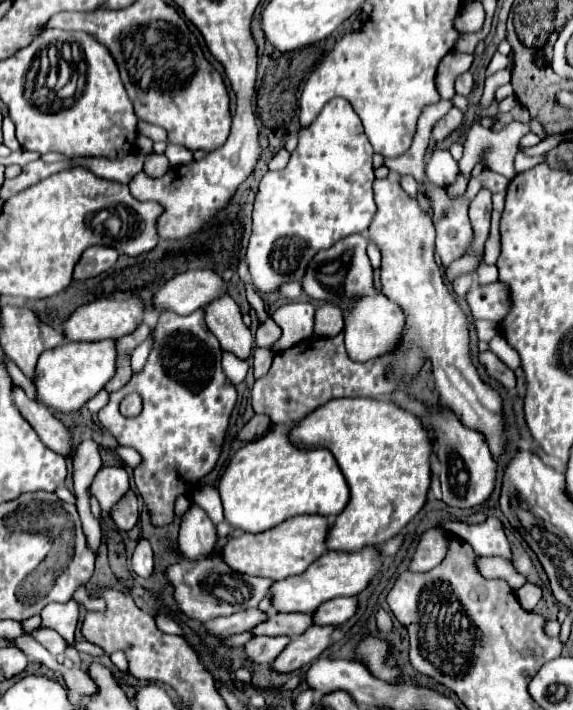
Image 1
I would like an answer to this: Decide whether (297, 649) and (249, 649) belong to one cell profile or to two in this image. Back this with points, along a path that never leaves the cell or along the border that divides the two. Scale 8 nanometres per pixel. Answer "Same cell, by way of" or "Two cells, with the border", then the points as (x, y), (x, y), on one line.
Two cells, with the border (268, 664), (273, 659), (275, 659), (275, 657), (279, 655), (279, 653), (283, 651), (283, 649), (290, 643), (290, 638)

